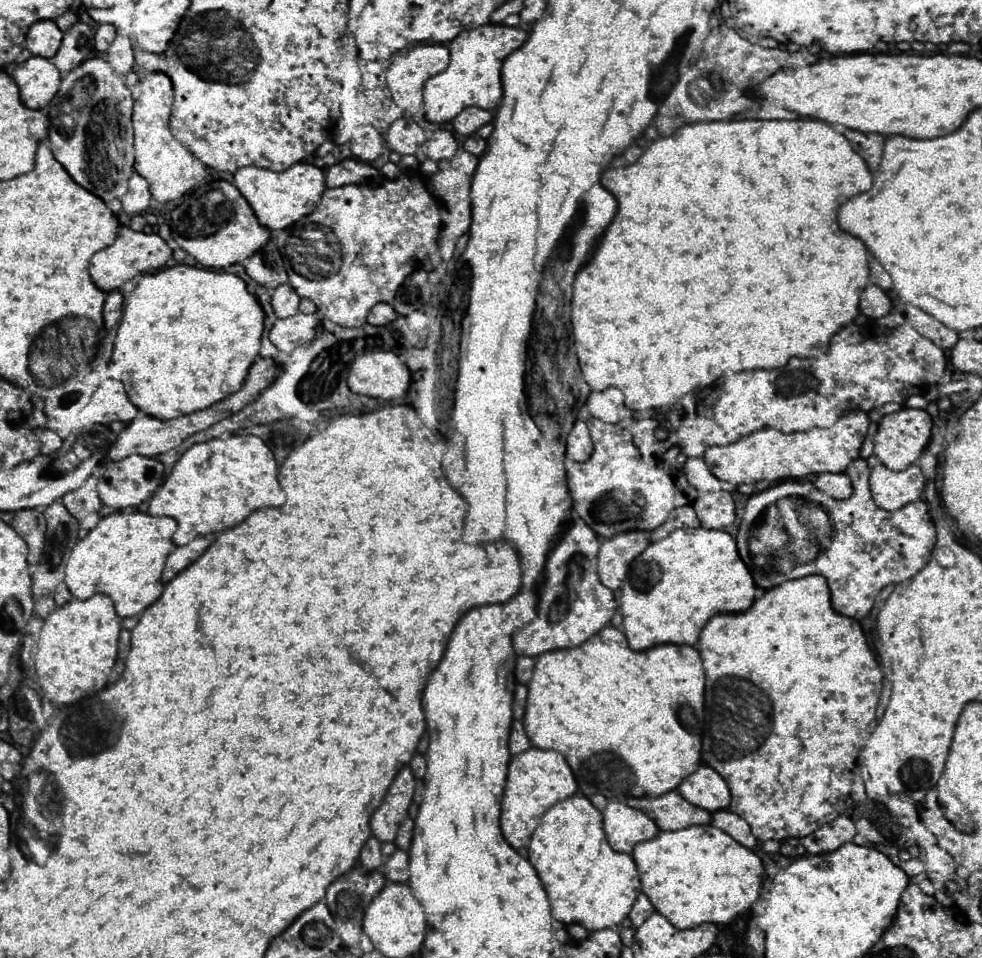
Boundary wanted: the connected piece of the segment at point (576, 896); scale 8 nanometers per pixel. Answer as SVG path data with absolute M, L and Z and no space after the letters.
M572 795L540 817L528 861L548 891L554 919L564 925L582 925L588 931L616 927L640 891L634 859L628 853L612 851L602 831L602 815L586 797Z

